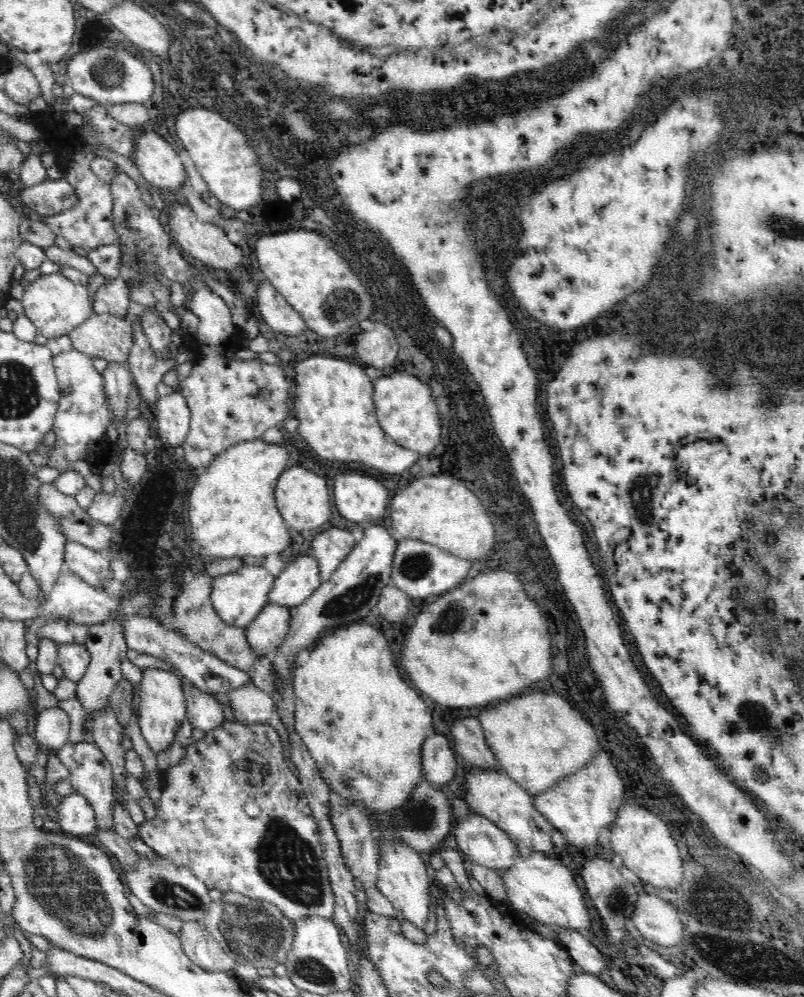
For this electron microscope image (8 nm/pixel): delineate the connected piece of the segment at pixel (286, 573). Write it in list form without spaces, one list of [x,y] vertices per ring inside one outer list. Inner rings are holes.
[[[308,545],[305,552],[296,556],[294,562],[286,565],[275,578],[269,602],[285,604],[290,608],[298,606],[305,602],[321,584],[318,557],[312,546]]]

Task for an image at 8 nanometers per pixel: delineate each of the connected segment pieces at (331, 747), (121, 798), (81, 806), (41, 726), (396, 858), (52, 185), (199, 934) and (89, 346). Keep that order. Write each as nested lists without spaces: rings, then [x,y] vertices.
[[[370,617],[367,619],[360,619],[358,621],[352,621],[348,623],[344,628],[338,628],[322,638],[318,638],[314,641],[314,646],[310,648],[308,652],[308,658],[304,664],[296,666],[293,673],[293,685],[294,685],[294,702],[295,702],[295,727],[300,736],[302,736],[303,742],[308,746],[310,753],[316,759],[316,764],[320,767],[320,774],[323,776],[325,782],[330,783],[338,793],[346,795],[348,798],[364,799],[366,805],[374,811],[378,811],[378,815],[384,817],[387,812],[396,805],[399,805],[409,793],[409,790],[414,786],[418,774],[420,777],[424,775],[422,768],[422,744],[426,742],[426,738],[429,738],[434,734],[434,718],[432,718],[432,708],[424,702],[424,698],[406,682],[398,662],[396,662],[396,652],[390,644],[390,640],[386,638],[386,634],[382,632],[380,625]]]
[[[108,706],[108,710],[96,720],[97,726],[95,727],[94,733],[92,734],[94,744],[103,752],[103,757],[106,759],[106,762],[110,764],[111,768],[111,780],[113,780],[114,792],[116,792],[117,806],[123,810],[123,812],[127,812],[130,814],[130,808],[128,808],[128,804],[126,804],[126,800],[128,800],[128,788],[126,788],[126,784],[128,784],[128,769],[126,768],[126,748],[122,746],[122,742],[124,742],[123,736],[123,726],[119,724],[115,714],[111,710],[111,707]]]
[[[73,790],[63,797],[59,814],[60,831],[72,836],[97,833],[95,810],[90,805],[88,797]]]
[[[60,706],[40,709],[31,729],[41,750],[57,752],[69,744],[70,717]]]
[[[390,840],[384,846],[384,856],[382,858],[382,866],[375,880],[376,891],[412,926],[420,931],[424,930],[426,922],[428,922],[428,916],[430,916],[430,904],[432,904],[430,886],[433,883],[426,873],[425,857]]]
[[[66,179],[45,180],[31,188],[22,189],[22,201],[42,215],[54,216],[80,203],[78,190]]]
[[[183,921],[179,934],[184,954],[202,970],[228,972],[236,970],[236,961],[218,944],[218,941],[203,928],[199,921]]]
[[[93,311],[90,316],[76,328],[68,332],[72,346],[91,357],[102,358],[109,364],[127,364],[134,346],[134,317],[116,313]]]

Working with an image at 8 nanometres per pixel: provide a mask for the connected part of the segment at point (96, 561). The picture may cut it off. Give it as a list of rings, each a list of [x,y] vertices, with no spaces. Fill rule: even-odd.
[[[76,540],[65,544],[64,565],[65,570],[75,572],[95,589],[103,589],[104,584],[113,578],[108,556]]]

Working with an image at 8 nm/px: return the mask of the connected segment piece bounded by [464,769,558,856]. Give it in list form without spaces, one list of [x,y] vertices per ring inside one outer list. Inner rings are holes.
[[[471,769],[470,774],[466,776],[468,778],[464,780],[465,798],[473,814],[485,816],[496,826],[502,827],[502,830],[505,830],[523,851],[549,856],[554,850],[554,834],[558,834],[558,829],[538,811],[534,805],[533,795],[526,792],[520,783],[510,778],[505,772]]]

